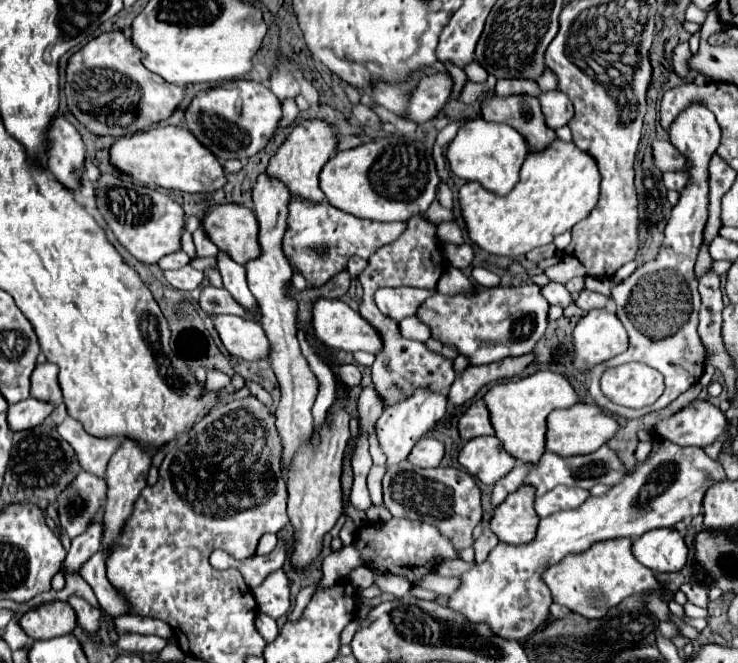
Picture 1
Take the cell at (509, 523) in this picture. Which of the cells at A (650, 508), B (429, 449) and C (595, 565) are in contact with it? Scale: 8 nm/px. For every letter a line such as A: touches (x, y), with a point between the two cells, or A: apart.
A: touches (525, 542)
B: apart
C: apart

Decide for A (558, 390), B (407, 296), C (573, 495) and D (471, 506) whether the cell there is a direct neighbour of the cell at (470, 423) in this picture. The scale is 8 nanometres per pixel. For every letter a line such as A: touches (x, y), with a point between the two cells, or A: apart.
A: touches (489, 416)
B: apart
C: apart
D: apart

